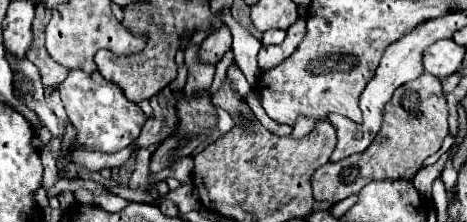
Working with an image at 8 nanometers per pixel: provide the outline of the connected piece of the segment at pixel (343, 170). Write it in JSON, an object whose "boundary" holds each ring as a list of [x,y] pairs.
{"boundary":[[[423,73],[419,79],[401,85],[383,109],[383,127],[375,141],[363,153],[353,153],[337,163],[329,161],[313,173],[311,187],[315,201],[339,203],[349,195],[357,195],[369,181],[375,179],[413,179],[423,161],[435,155],[441,149],[443,139],[449,135],[447,117],[445,93],[437,77]]]}

